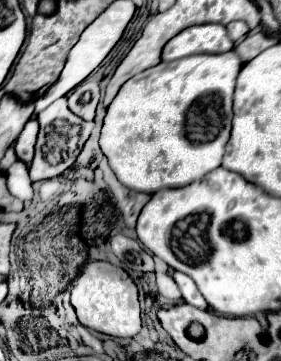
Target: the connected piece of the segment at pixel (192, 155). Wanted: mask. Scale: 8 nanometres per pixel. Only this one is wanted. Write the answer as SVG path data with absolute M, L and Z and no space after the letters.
M230 50L224 54L186 56L168 64L160 62L130 78L108 106L100 136L100 148L116 178L130 190L154 194L162 188L188 186L218 166L224 168L226 142L232 130L232 96L240 68L240 58Z

